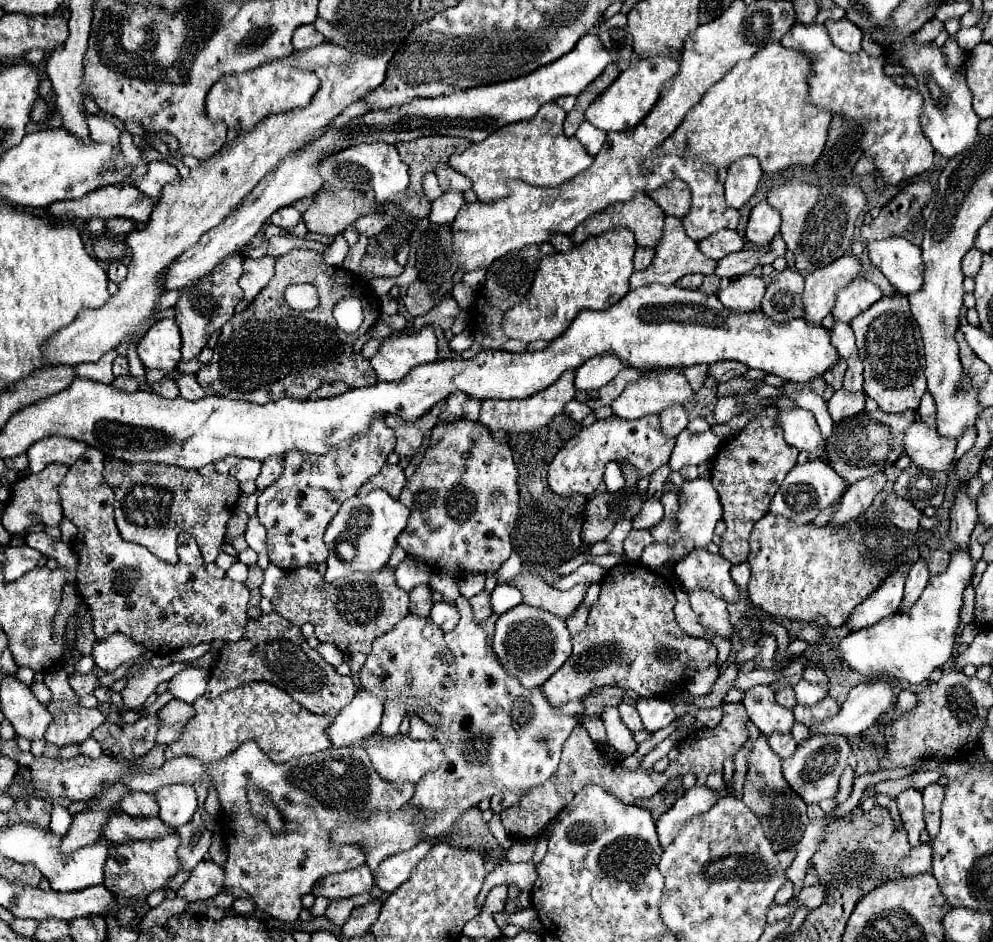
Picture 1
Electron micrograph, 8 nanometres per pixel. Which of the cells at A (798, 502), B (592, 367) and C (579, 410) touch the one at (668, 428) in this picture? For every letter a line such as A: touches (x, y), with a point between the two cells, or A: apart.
A: apart
B: apart
C: apart

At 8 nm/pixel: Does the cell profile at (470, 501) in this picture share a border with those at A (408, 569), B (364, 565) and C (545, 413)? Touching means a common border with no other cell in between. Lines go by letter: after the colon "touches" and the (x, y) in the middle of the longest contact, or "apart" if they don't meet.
A: touches (422, 561)
B: touches (407, 519)
C: touches (485, 425)

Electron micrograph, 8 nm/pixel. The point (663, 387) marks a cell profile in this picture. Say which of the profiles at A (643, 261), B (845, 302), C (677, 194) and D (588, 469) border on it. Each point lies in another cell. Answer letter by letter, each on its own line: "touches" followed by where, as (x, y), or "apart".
A: apart
B: apart
C: apart
D: touches (636, 418)

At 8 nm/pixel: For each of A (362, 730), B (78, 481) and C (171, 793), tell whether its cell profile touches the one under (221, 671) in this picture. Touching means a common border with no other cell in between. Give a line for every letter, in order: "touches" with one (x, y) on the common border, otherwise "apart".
A: touches (345, 705)
B: touches (242, 634)
C: apart

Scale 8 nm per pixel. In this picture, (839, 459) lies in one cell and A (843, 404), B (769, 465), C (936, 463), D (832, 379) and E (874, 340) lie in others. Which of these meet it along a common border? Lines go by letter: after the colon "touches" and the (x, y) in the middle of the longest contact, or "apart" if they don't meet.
A: touches (848, 418)
B: apart
C: touches (904, 434)
D: apart
E: touches (896, 412)

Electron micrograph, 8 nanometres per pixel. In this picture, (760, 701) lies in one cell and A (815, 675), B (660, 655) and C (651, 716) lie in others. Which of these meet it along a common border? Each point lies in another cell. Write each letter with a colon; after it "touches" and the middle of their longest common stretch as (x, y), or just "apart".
A: apart
B: apart
C: apart

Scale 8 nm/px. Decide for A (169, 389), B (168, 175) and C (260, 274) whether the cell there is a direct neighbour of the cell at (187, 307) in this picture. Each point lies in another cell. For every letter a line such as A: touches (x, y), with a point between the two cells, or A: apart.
A: apart
B: apart
C: touches (240, 277)

